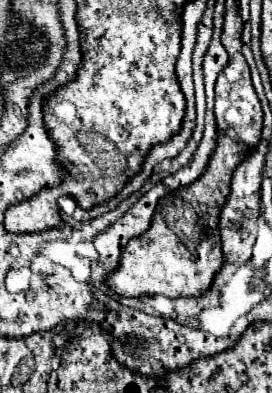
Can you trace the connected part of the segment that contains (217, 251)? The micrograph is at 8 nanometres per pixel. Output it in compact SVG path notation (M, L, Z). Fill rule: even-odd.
M168 191L156 205L148 231L130 239L120 255L120 267L106 275L112 293L124 297L164 295L198 297L214 281L222 265L218 215L208 215L208 199L196 199L192 191Z

